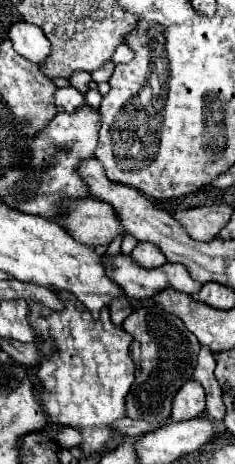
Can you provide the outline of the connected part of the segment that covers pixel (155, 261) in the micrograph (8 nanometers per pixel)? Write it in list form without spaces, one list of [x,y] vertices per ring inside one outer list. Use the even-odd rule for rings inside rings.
[[[138,242],[138,246],[132,250],[130,256],[142,268],[158,268],[168,262],[166,256],[160,252],[160,248],[154,248],[154,244],[150,244],[150,242]]]

